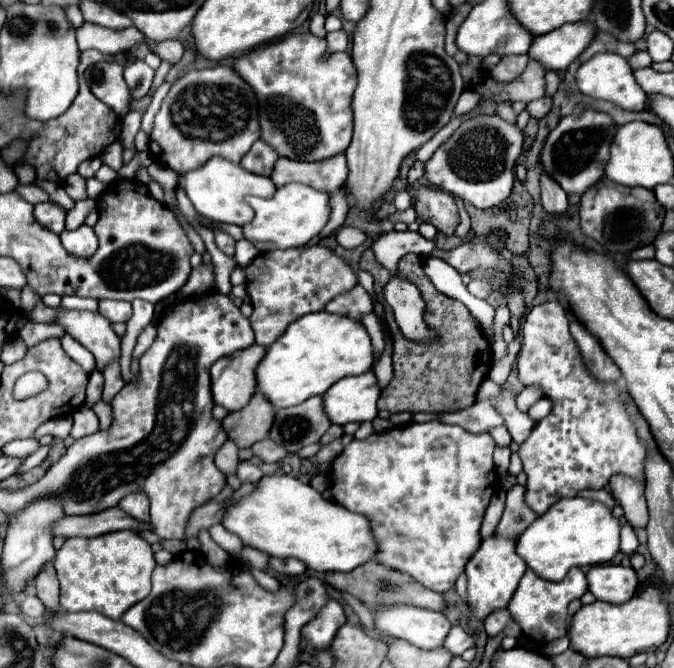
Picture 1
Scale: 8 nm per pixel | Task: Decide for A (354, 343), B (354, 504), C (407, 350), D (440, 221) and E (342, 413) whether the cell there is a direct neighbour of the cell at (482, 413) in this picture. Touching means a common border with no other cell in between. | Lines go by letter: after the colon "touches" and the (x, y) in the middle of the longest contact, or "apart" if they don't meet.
A: apart
B: touches (463, 428)
C: touches (467, 406)
D: apart
E: apart

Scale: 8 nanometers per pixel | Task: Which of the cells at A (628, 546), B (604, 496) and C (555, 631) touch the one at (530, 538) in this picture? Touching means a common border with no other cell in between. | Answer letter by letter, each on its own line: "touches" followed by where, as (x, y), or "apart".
A: touches (619, 538)
B: touches (595, 499)
C: touches (550, 579)

